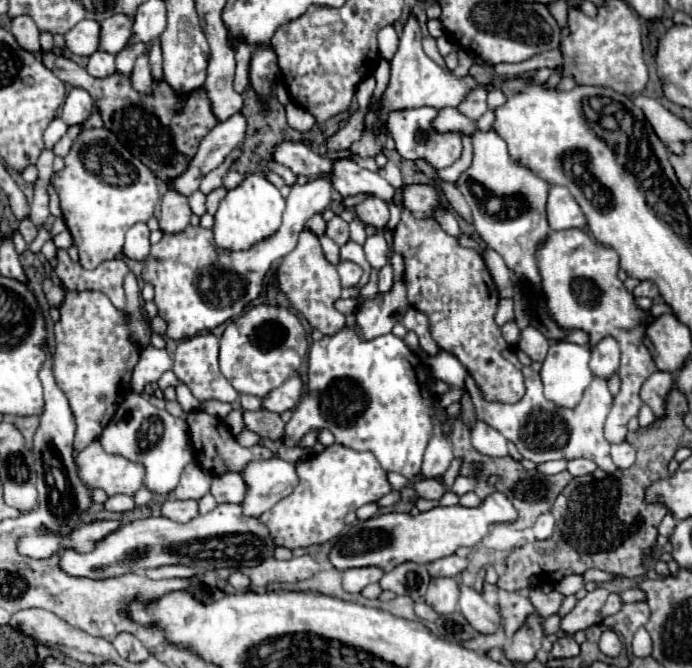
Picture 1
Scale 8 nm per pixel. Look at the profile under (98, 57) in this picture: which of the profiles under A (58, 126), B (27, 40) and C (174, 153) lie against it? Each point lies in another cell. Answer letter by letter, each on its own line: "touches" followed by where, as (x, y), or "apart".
A: apart
B: apart
C: touches (97, 76)

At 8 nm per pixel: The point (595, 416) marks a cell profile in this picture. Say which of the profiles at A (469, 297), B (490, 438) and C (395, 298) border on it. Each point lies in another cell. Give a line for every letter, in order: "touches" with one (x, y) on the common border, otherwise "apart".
A: touches (500, 401)
B: touches (493, 428)
C: apart

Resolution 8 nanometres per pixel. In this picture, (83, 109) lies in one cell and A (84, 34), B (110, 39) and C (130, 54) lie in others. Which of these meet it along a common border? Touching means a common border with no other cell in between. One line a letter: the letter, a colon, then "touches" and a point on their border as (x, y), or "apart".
A: apart
B: apart
C: apart

